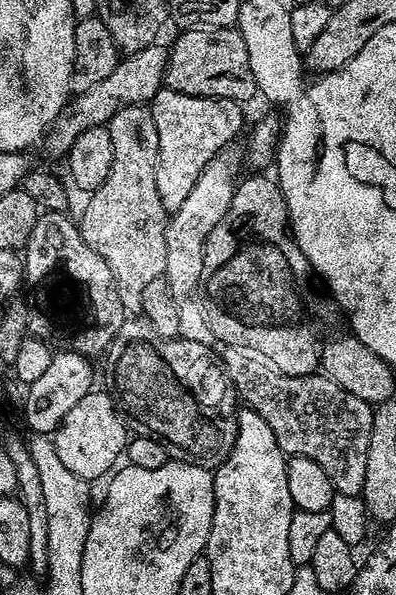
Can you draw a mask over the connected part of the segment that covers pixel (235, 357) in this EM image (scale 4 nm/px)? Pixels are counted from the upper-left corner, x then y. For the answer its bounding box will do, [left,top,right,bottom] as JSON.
[221,345,374,496]

